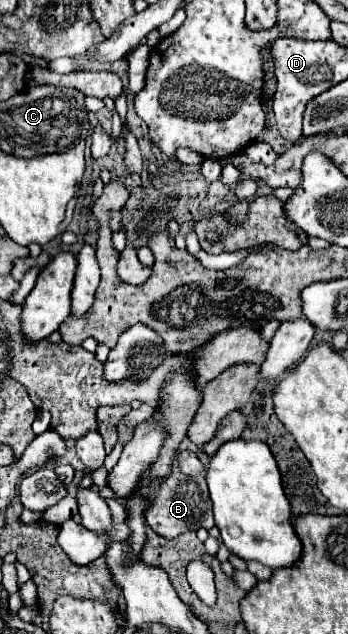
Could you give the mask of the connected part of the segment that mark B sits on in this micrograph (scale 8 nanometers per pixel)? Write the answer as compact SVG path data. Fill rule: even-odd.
M173 464L173 474L161 484L161 488L155 492L151 508L145 512L147 524L157 532L159 536L171 540L187 530L199 530L199 528L213 528L213 512L211 512L211 498L205 484L205 472L199 474L183 474L177 464Z

